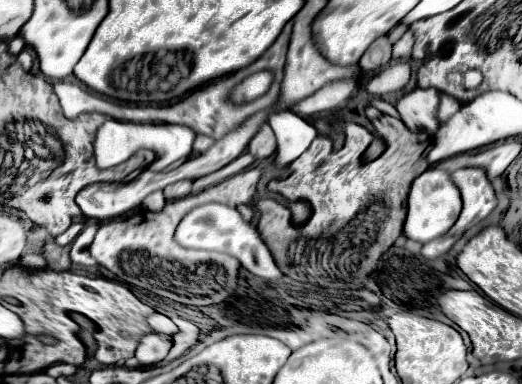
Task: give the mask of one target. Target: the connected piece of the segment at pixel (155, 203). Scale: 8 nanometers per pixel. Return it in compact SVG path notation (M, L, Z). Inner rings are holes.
M155 191L155 193L151 193L151 195L145 197L145 207L151 209L151 211L161 209L163 205L165 205L165 199L163 199L163 193L161 191Z

